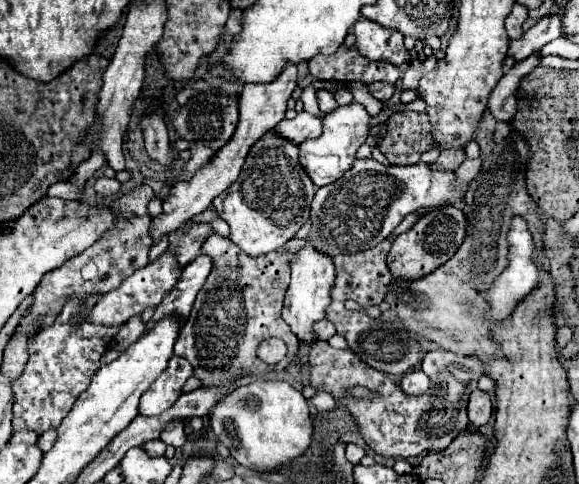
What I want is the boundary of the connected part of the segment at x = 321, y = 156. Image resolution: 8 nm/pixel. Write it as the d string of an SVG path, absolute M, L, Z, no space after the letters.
M357 102L339 106L331 114L325 114L323 118L323 134L315 140L307 140L299 144L299 162L305 168L305 172L311 176L315 186L327 186L343 176L345 170L351 168L355 160L357 148L365 142L369 136L369 124L371 124L371 114Z

